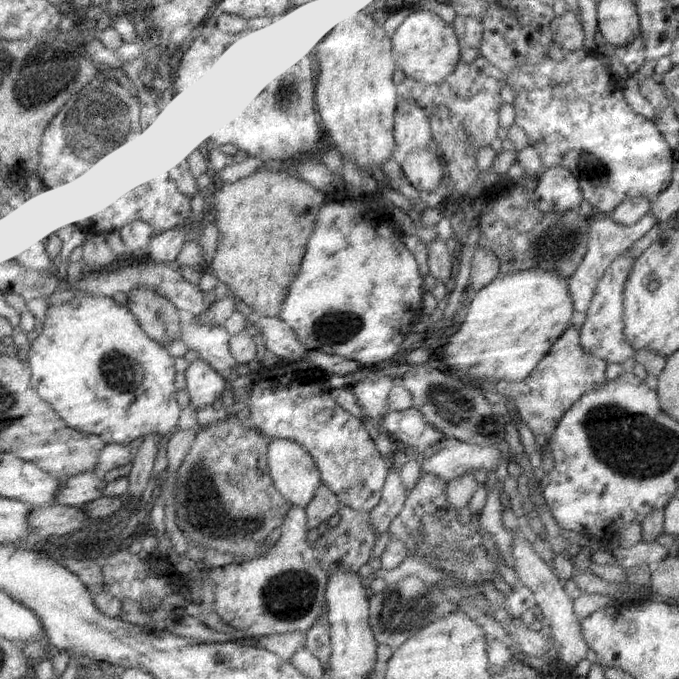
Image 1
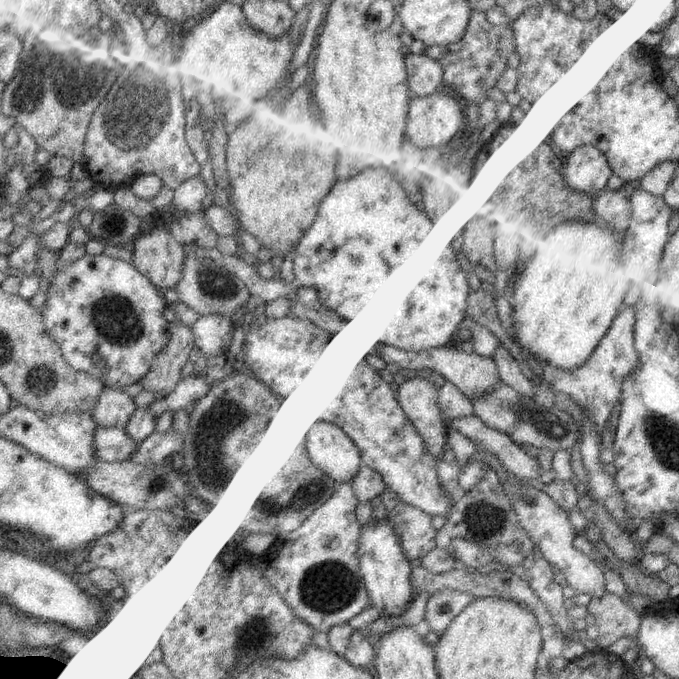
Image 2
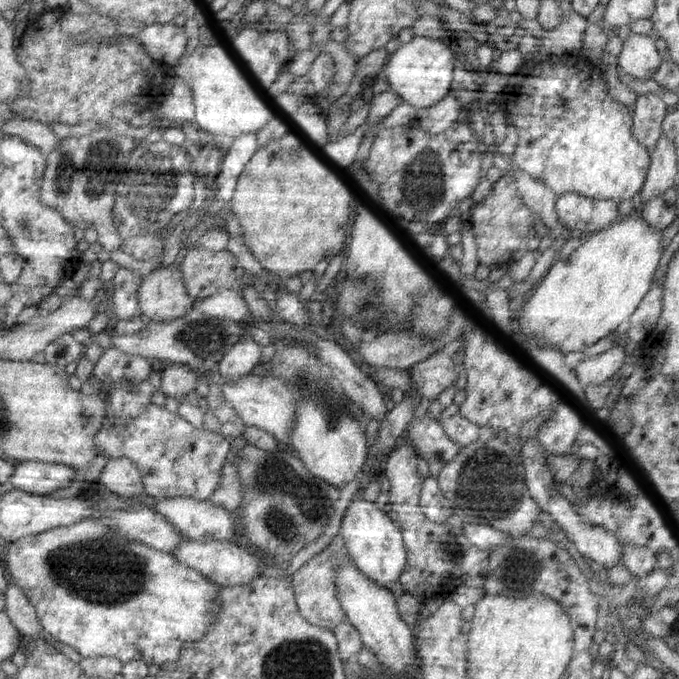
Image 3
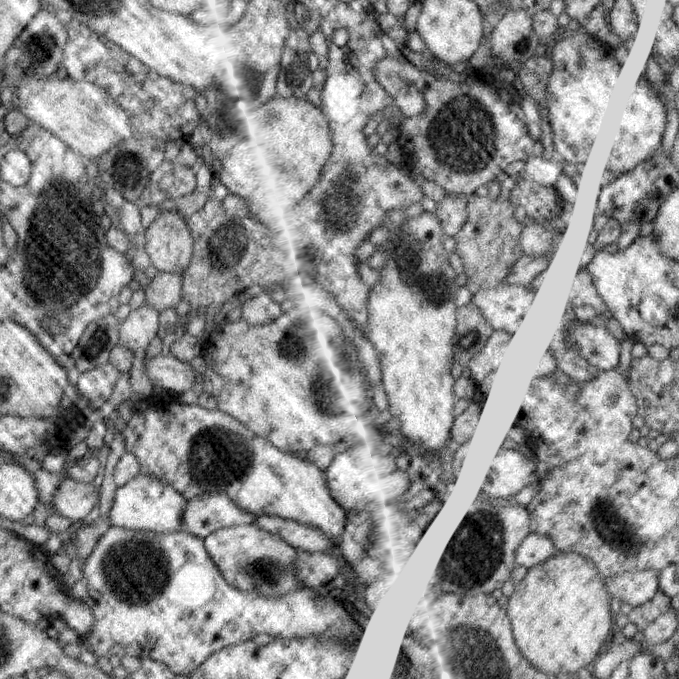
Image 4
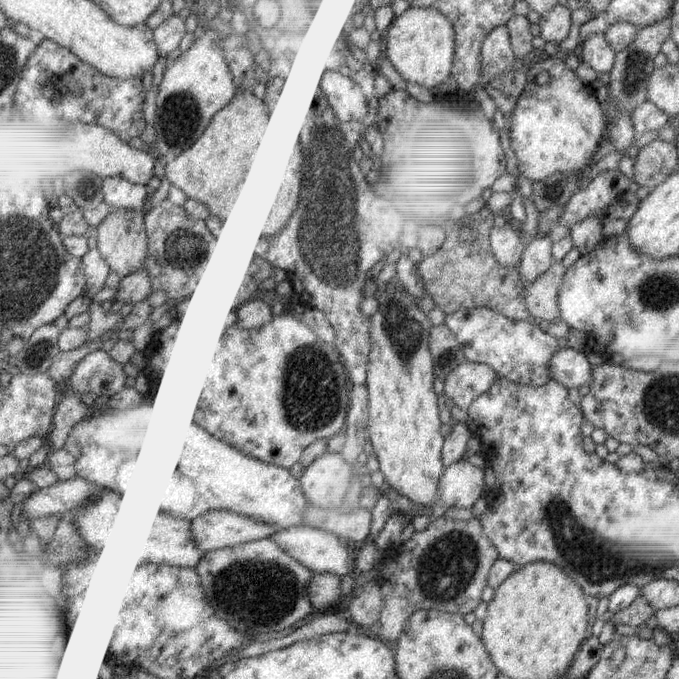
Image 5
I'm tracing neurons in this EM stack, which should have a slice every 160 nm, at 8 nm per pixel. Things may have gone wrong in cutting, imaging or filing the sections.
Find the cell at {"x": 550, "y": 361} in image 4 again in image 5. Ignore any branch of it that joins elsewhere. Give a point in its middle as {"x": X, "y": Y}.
{"x": 463, "y": 386}

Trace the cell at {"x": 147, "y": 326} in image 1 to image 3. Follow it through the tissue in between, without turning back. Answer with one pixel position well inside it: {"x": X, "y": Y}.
{"x": 164, "y": 298}

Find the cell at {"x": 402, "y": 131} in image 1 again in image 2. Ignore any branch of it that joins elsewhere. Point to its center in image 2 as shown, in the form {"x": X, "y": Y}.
{"x": 423, "y": 74}

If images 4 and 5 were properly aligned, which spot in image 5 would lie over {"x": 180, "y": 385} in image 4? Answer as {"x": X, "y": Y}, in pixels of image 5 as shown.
{"x": 130, "y": 389}

